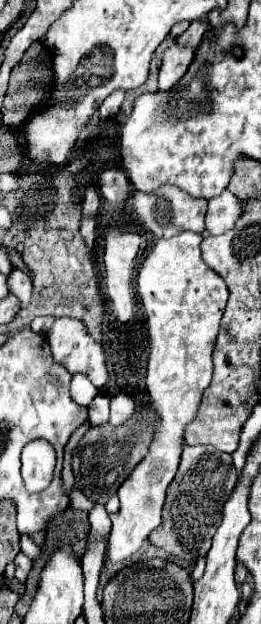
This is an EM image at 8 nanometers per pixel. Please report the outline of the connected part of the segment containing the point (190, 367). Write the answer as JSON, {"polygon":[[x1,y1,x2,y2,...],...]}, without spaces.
{"polygon":[[183,231,171,239,159,239,147,259,143,261,143,267,137,277,137,291,145,307,145,317,147,317,147,329,149,329,149,367,147,367,147,391,151,397,151,405,157,413,157,425,153,431,153,441,149,445,149,455,133,469,133,473,125,479,125,483,119,487,119,501,121,509,111,515,113,527,109,533,109,551,107,559,109,563,119,563,129,559,137,549,143,545,143,541,149,537,153,529,159,527,161,523,161,507,165,503,165,491,169,483,173,481,179,459,181,459,181,449,183,449,183,435,185,435,185,425,193,421,197,415,203,391,209,387,211,373,213,373,213,345,215,337,219,333,221,317,225,313,229,289,219,273,209,269,201,257,201,245,203,237,193,233,193,231]]}

